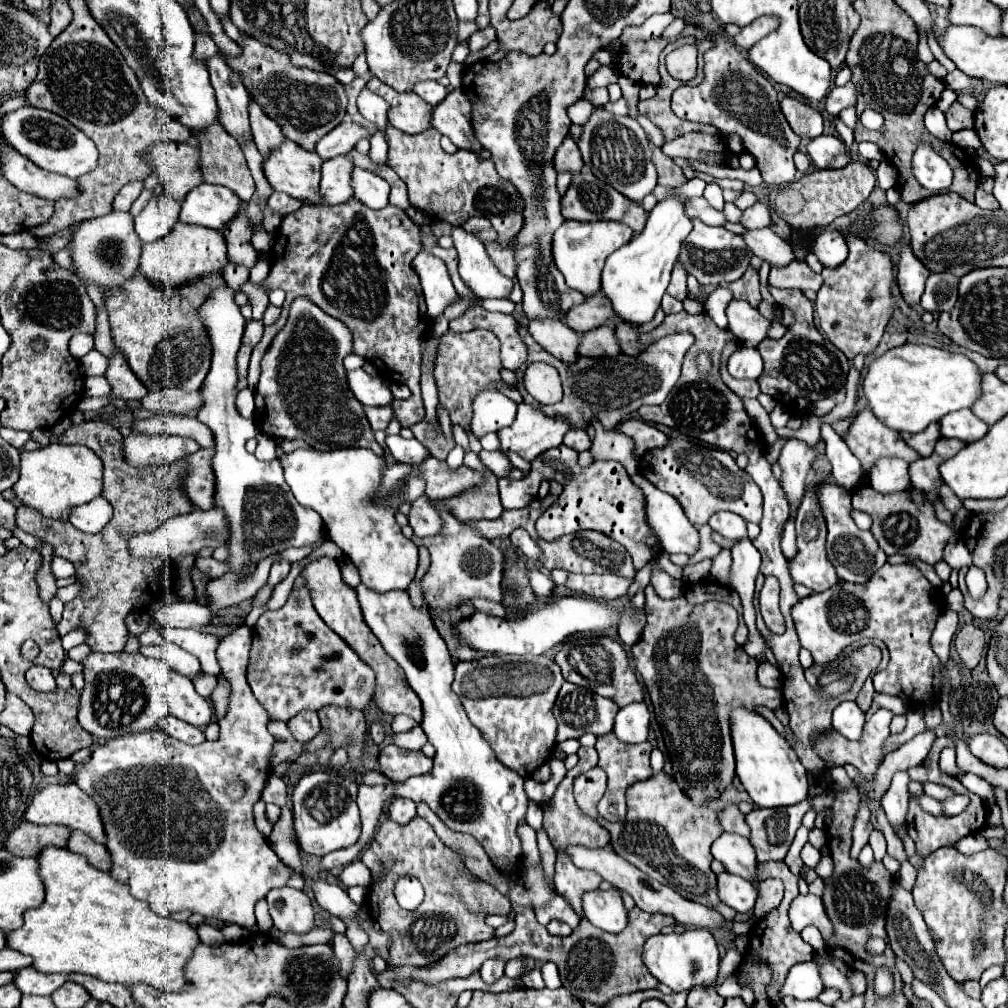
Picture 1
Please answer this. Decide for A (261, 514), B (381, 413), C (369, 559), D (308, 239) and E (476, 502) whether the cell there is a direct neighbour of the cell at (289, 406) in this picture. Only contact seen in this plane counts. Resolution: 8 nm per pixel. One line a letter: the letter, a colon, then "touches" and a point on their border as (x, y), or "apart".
A: touches (255, 425)
B: touches (367, 419)
C: touches (348, 447)
D: touches (286, 322)
E: apart

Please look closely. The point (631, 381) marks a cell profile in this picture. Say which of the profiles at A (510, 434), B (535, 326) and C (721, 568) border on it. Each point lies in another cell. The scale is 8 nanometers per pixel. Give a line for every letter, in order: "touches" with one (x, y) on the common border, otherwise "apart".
A: touches (548, 415)
B: touches (547, 351)
C: apart

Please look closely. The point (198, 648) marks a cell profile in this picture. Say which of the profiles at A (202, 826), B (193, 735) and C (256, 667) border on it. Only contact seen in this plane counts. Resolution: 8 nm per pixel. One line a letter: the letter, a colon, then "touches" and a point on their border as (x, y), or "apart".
A: touches (216, 657)
B: apart
C: apart

